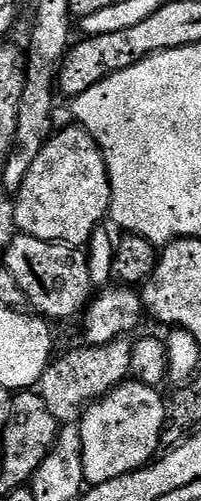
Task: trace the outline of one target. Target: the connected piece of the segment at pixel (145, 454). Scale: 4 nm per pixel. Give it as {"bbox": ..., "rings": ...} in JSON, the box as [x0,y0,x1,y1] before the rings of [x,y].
{"bbox":[79,382,169,485],"rings":[[[124,382],[83,413],[79,433],[83,443],[83,479],[88,485],[138,472],[160,451],[169,408],[163,405],[159,394],[159,388]]]}

